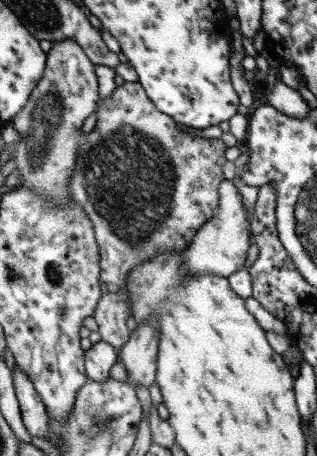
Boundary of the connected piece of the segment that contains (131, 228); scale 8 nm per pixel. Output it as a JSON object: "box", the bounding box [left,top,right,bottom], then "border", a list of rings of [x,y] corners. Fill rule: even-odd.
{"box":[69,80,228,381],"border":[[[139,80],[116,86],[110,96],[99,101],[96,114],[95,127],[87,134],[79,150],[77,165],[69,178],[69,185],[75,202],[83,206],[95,224],[100,247],[103,299],[92,317],[101,341],[117,348],[118,359],[111,368],[111,376],[116,380],[128,381],[128,371],[119,358],[119,352],[131,340],[132,335],[126,324],[132,312],[132,305],[128,301],[128,279],[135,274],[137,268],[150,264],[163,255],[163,252],[184,251],[198,231],[216,216],[220,206],[220,184],[225,179],[224,152],[228,146],[222,139],[192,135],[180,129],[176,120],[168,113],[160,112]]]}

